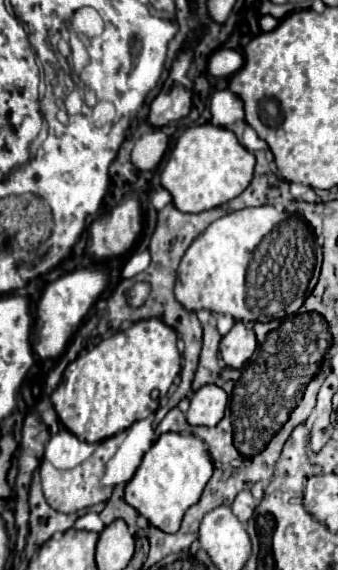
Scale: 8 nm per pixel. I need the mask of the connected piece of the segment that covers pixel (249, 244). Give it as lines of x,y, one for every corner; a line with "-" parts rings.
273,205
245,207
213,221
205,233
201,233
187,253
183,255
177,269
175,297
187,311
207,309
213,313
231,315
235,321
267,321
275,319
275,313
283,311
283,305
301,305
319,281
321,271
321,249
313,227
307,221
277,211

